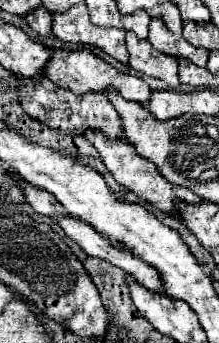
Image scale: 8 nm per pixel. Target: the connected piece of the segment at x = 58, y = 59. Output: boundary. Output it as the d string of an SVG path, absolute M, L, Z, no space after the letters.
M56 49L56 51L52 51L52 53L54 53L54 55L52 55L52 59L48 61L48 65L46 65L46 77L48 77L54 85L72 91L72 93L78 95L78 97L80 97L80 95L86 95L86 93L106 93L108 89L114 89L114 91L118 91L126 101L136 101L136 103L140 103L140 105L146 105L146 103L150 101L150 87L148 87L142 79L138 79L136 75L124 75L124 73L120 73L120 71L114 69L110 63L102 61L100 57L96 57L96 55L90 53L90 51L74 51L74 53L70 53L70 51L60 51L60 49Z

